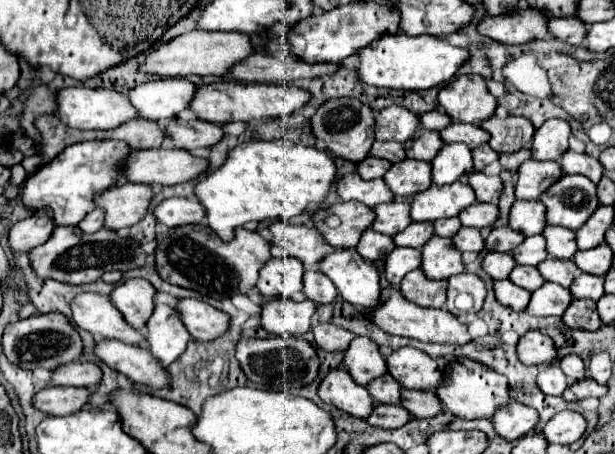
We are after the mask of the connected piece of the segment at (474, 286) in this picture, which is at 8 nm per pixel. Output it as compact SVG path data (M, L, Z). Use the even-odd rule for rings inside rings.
M462 272L462 274L456 274L456 276L450 276L448 278L448 300L446 300L446 310L452 312L454 316L458 316L458 308L454 306L456 302L456 296L458 294L470 294L472 296L472 308L468 312L478 312L484 304L484 298L486 298L486 286L484 282L476 276L476 274L468 274L468 272Z

